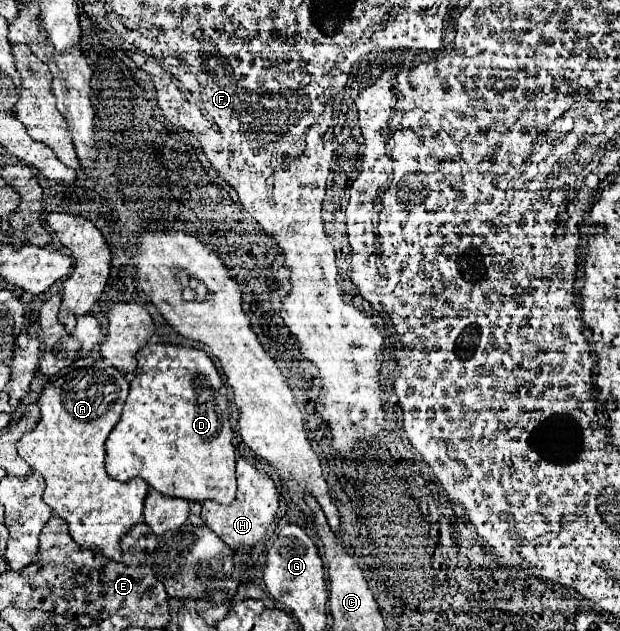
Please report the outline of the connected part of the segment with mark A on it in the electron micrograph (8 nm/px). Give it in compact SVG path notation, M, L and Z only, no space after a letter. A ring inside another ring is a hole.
M76 359L70 363L66 369L62 369L54 381L50 381L40 399L40 421L36 429L28 431L22 435L18 441L18 453L28 465L38 471L44 477L46 489L44 489L44 503L52 507L52 511L62 517L68 523L72 539L90 551L98 551L110 559L120 559L120 539L122 535L136 523L142 521L142 511L144 511L144 497L148 493L148 485L144 479L134 479L128 483L114 481L108 477L104 469L104 443L118 423L126 395L128 395L128 379L116 371L116 367L102 365L102 359Z

